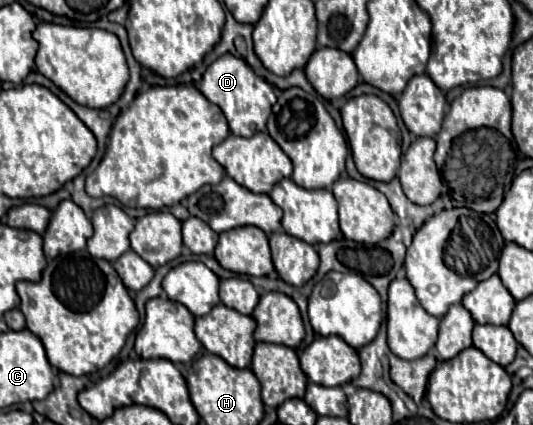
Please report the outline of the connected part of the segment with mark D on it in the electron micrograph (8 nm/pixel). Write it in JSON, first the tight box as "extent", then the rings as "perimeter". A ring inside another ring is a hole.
{"extent":[199,53,277,137],"perimeter":[[[231,53],[221,55],[219,59],[215,59],[207,71],[201,77],[201,85],[199,91],[215,105],[221,107],[223,115],[229,121],[229,129],[233,135],[241,135],[241,137],[251,137],[259,131],[265,131],[265,123],[267,117],[271,113],[271,108],[277,102],[274,87],[267,83],[265,79],[257,77],[255,71],[251,69],[251,65],[241,59],[235,57]]]}

